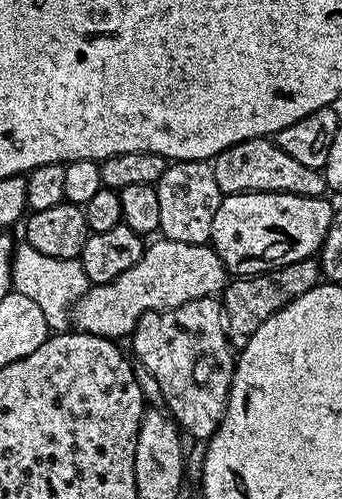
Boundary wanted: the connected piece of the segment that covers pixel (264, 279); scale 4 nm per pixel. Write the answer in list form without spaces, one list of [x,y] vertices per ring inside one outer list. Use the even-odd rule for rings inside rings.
[[[314,259],[297,261],[267,273],[258,273],[254,277],[238,277],[231,280],[220,297],[231,346],[240,351],[248,343],[248,339],[252,339],[252,335],[256,335],[256,331],[260,331],[260,327],[268,323],[268,319],[272,319],[276,311],[288,307],[288,303],[307,293],[319,284],[319,281],[320,265]]]

